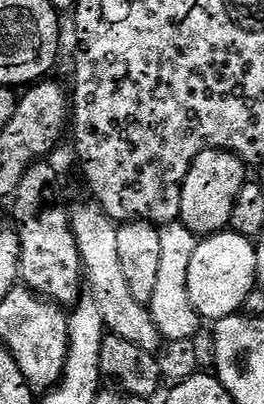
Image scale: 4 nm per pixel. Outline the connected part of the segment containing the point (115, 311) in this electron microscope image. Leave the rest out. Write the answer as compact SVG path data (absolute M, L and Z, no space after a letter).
M97 201L89 202L78 203L75 207L73 204L70 211L70 228L80 249L89 298L94 299L96 305L100 305L100 317L104 317L104 325L109 334L130 341L140 349L157 352L160 336L150 316L150 308L132 297L132 289L128 289L124 268L120 265L120 252L116 241L119 224L108 217L108 213Z

